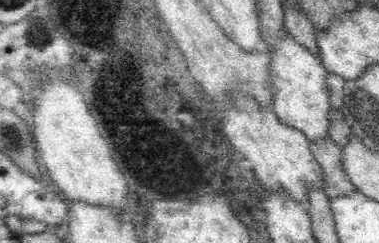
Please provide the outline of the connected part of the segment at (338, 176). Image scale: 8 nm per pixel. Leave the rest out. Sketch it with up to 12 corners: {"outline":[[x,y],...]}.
{"outline":[[335,141],[311,143],[325,171],[329,199],[355,193],[343,169],[343,147]]}

